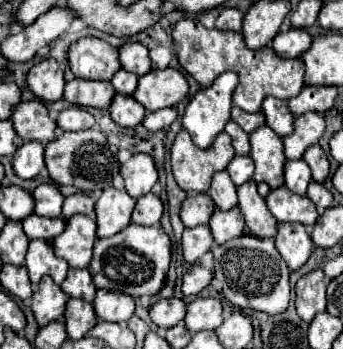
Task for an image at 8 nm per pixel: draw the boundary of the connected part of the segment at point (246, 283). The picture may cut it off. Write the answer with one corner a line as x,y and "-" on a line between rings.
250,233
212,247
214,255
214,279
222,285
222,295
236,307
256,309
268,315
278,315
286,311
290,303
290,281
286,261
278,255
274,239
258,239

